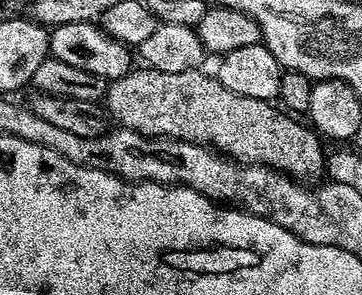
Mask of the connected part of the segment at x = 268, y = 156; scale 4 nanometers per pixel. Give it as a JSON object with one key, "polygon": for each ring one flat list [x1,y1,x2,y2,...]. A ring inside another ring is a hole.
{"polygon":[[131,69,130,73,107,85,104,106,109,117,118,121,115,123,119,127,146,134,149,138,179,138,185,142,195,142,247,166,268,166,271,170,281,170,299,182,309,183,323,177,327,161,322,154,323,139,305,121,291,116,273,101,236,96,236,92,224,88,213,73,202,74,201,69,188,72,141,69]]}

